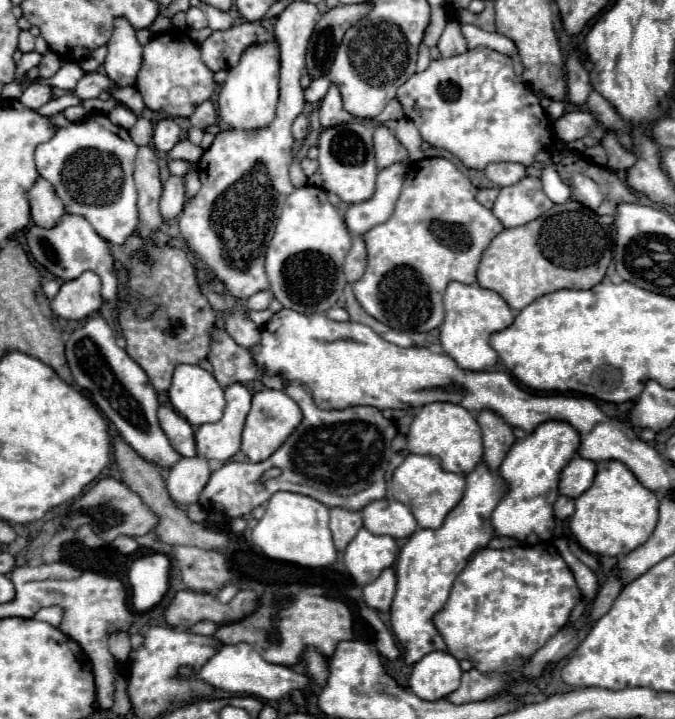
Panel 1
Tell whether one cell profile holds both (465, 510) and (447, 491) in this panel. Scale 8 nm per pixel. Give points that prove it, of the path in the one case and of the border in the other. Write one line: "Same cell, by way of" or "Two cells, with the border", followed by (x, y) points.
Two cells, with the border (419, 528), (434, 530), (439, 529), (444, 524), (448, 513), (458, 505), (459, 500), (462, 500), (464, 496), (465, 476)

